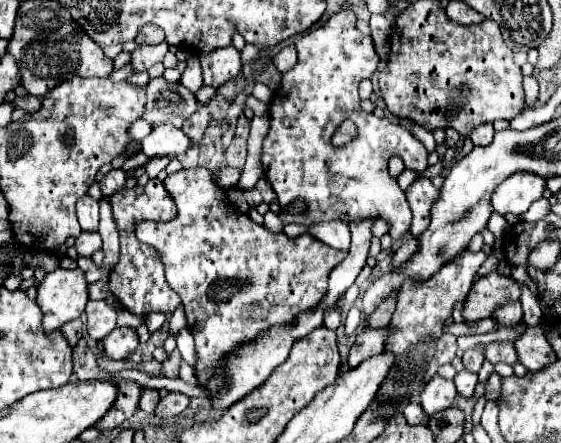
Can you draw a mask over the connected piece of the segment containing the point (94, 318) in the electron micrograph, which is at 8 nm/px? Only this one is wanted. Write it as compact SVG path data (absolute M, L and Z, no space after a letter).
M87 301L87 331L91 339L103 339L111 329L115 329L117 309L111 307L107 301Z

